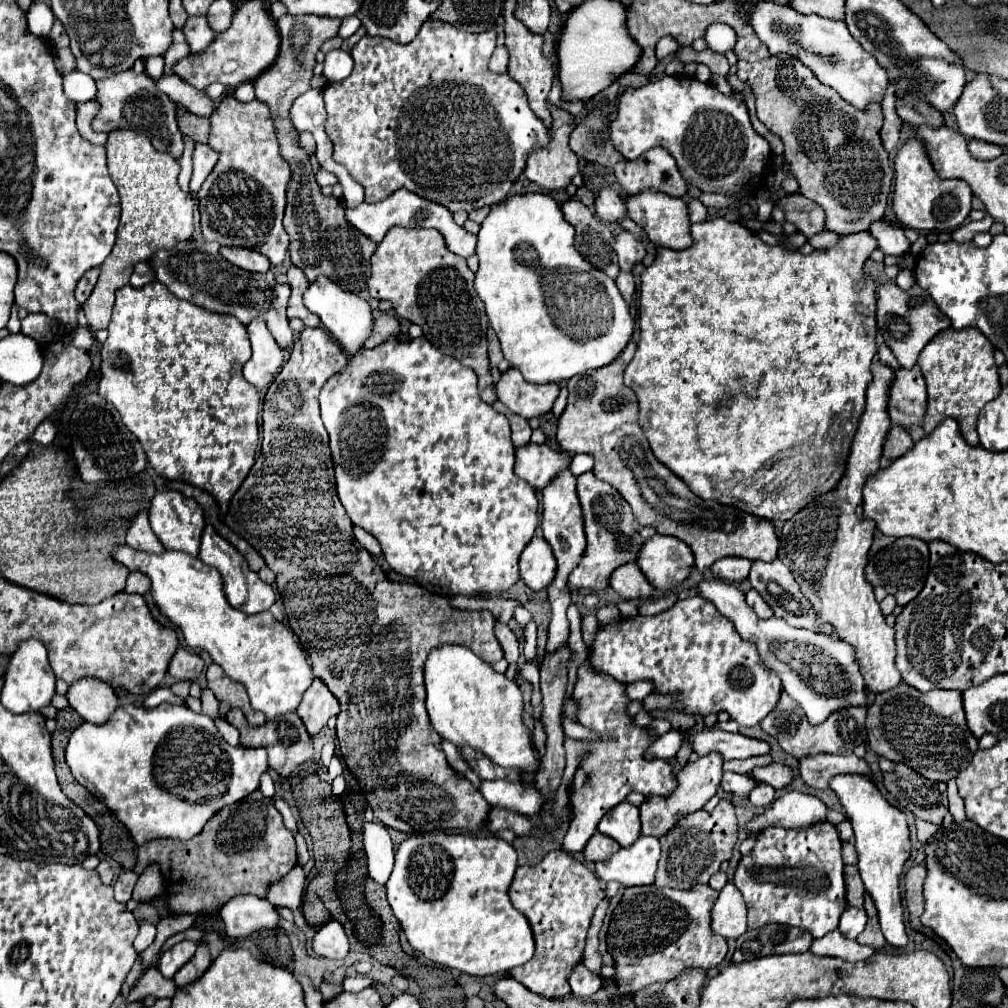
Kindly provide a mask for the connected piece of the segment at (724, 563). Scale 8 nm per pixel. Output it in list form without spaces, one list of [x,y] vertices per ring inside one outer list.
[[[723,557],[723,559],[717,559],[711,565],[711,575],[715,579],[721,579],[721,581],[739,583],[739,581],[747,579],[749,569],[751,569],[751,561],[749,559],[743,559],[743,557]]]

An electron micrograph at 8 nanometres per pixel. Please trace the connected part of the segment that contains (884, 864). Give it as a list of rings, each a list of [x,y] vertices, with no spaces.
[[[835,775],[829,781],[829,787],[839,797],[851,825],[855,831],[855,847],[859,853],[857,869],[865,883],[865,891],[873,897],[875,907],[879,911],[881,931],[887,939],[887,943],[903,947],[907,943],[905,923],[903,923],[903,907],[901,907],[901,895],[899,895],[899,877],[903,871],[905,861],[911,853],[909,843],[909,827],[905,815],[889,805],[879,789],[869,781],[867,775]]]

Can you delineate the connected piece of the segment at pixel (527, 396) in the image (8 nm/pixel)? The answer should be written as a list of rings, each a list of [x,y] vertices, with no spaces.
[[[511,367],[501,375],[501,379],[495,385],[495,391],[497,391],[497,399],[503,405],[507,405],[513,413],[531,419],[551,411],[559,395],[559,385],[547,383],[543,387],[535,387],[525,379],[521,379],[521,373]]]

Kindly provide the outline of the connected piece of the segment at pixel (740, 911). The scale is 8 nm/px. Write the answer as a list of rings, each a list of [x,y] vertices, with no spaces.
[[[727,883],[721,889],[721,895],[713,905],[711,929],[725,939],[739,937],[741,933],[747,931],[745,901],[733,883]]]

